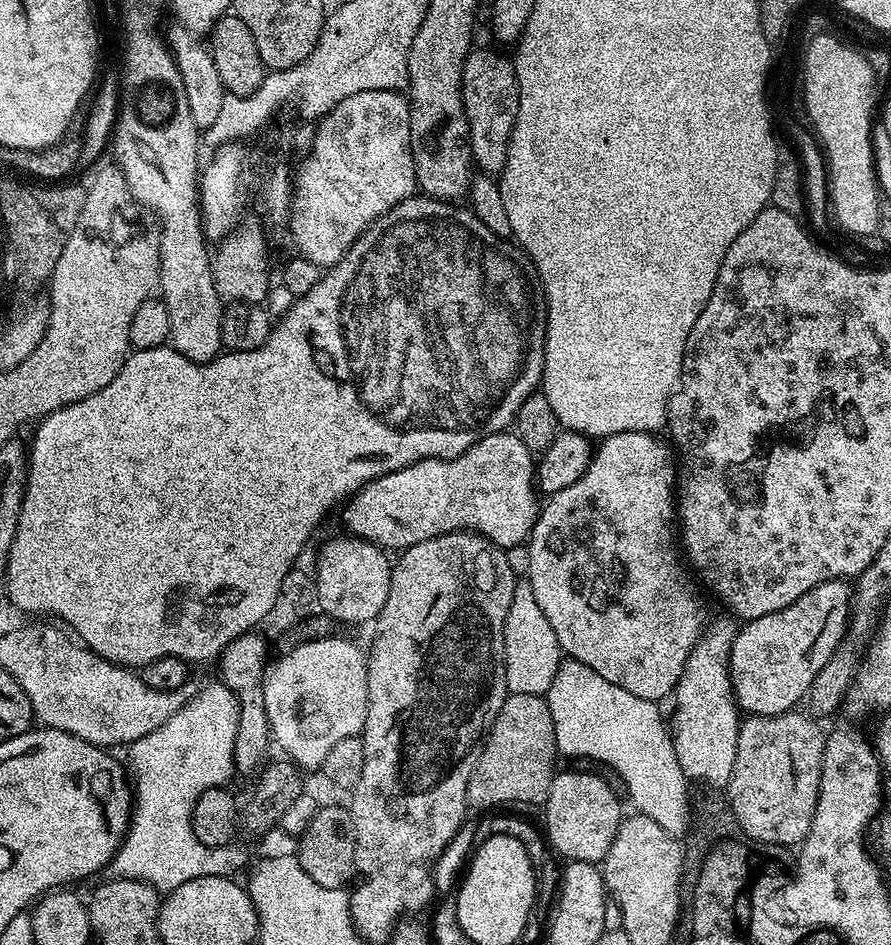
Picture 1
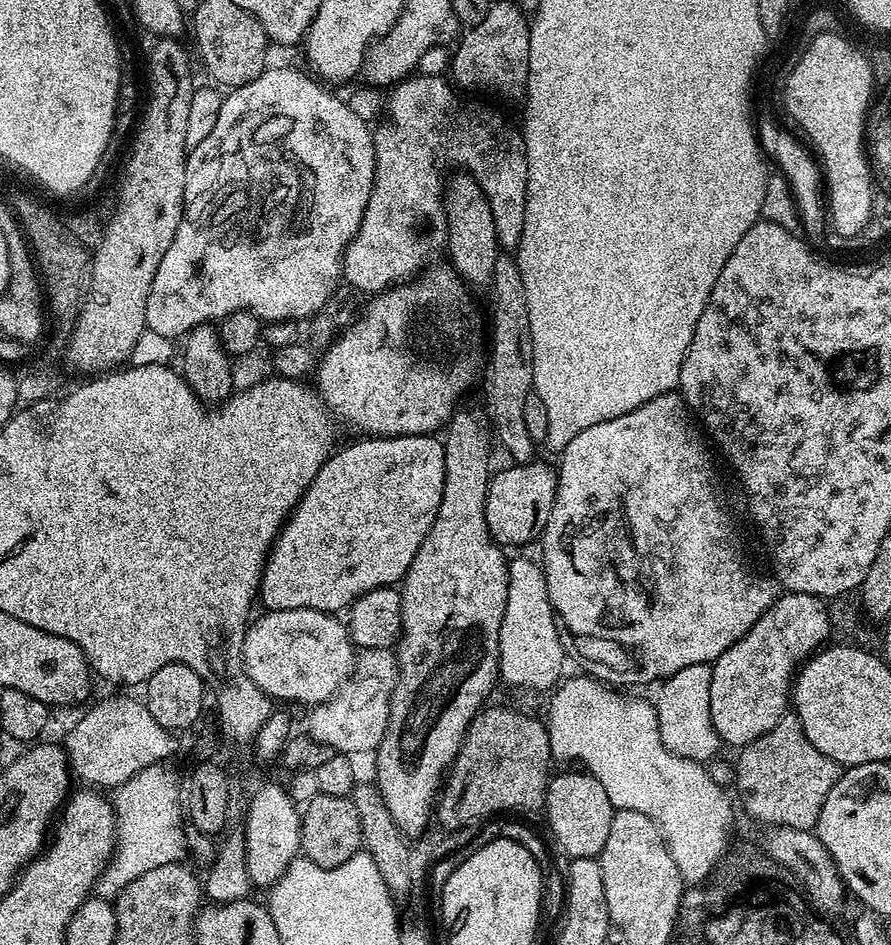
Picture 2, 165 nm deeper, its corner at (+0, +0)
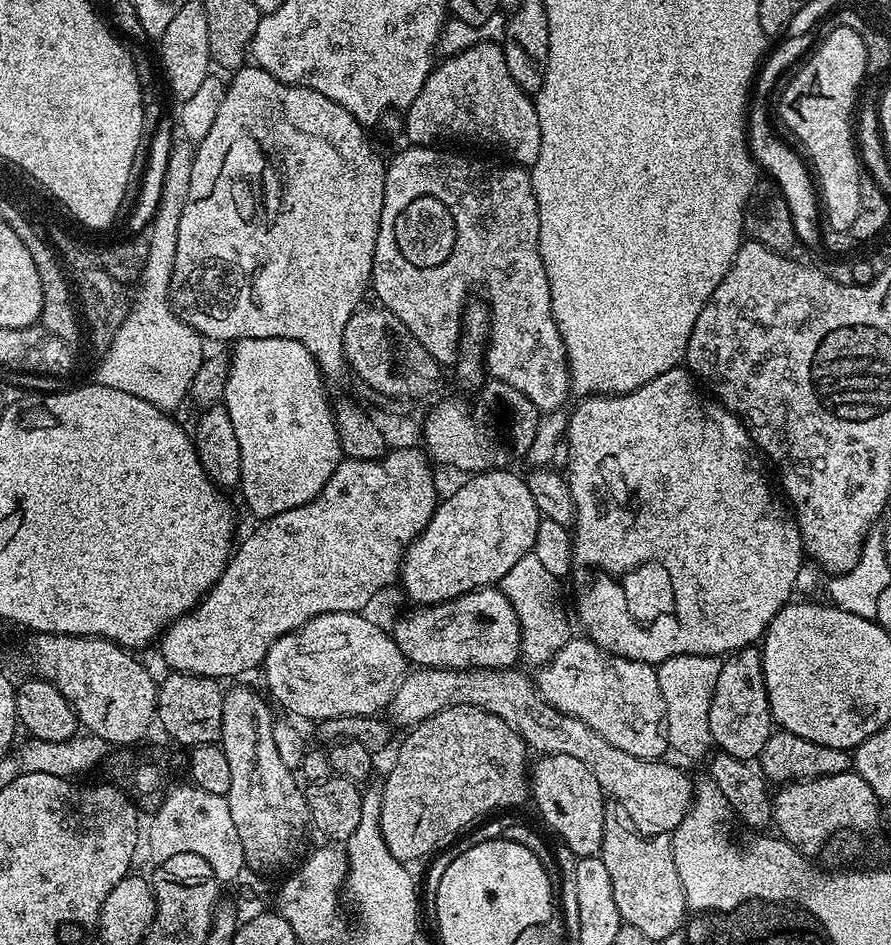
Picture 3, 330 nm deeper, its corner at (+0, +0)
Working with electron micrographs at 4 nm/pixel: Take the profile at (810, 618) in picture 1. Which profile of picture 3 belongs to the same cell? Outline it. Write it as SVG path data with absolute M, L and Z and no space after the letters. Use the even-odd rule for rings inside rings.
M739 648L723 661L713 701L710 702L709 726L712 743L717 749L739 760L755 761L774 731L770 702L762 670L760 648Z

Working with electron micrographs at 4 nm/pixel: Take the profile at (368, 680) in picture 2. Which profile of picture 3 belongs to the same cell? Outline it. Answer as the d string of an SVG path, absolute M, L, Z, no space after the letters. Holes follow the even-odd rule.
M417 667L405 675L397 686L396 693L392 695L390 713L392 712L393 717L391 716L391 719L393 721L396 719L400 724L415 726L450 706L469 704L475 708L481 708L502 718L502 722L506 722L506 726L510 726L526 741L533 753L546 756L570 754L570 758L578 758L578 762L582 762L590 770L590 774L594 774L594 778L598 778L598 786L604 792L605 797L626 806L626 814L630 814L630 818L634 818L634 826L638 826L638 830L643 836L667 836L675 832L677 826L682 822L682 818L687 814L688 807L692 805L693 777L688 777L682 769L675 768L672 764L664 764L663 759L643 760L634 758L634 754L626 754L626 750L618 750L618 746L606 742L606 738L602 738L602 734L598 734L598 730L590 730L590 726L586 726L586 722L582 722L570 714L562 714L562 710L547 704L540 696L540 689L536 687L533 677L516 671L515 667L470 668L467 670Z

